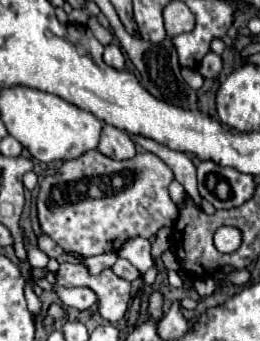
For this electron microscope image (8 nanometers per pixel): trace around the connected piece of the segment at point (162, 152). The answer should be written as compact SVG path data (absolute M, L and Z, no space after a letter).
M133 136L133 140L137 144L141 144L145 150L157 154L161 160L165 160L165 164L169 164L169 168L175 172L175 180L179 184L183 184L185 192L189 194L189 198L201 206L201 196L197 192L197 180L195 180L195 164L193 160L185 154L185 152L175 152L175 150L169 150L167 146L155 142L155 140L149 140L149 138L143 138L143 136Z

